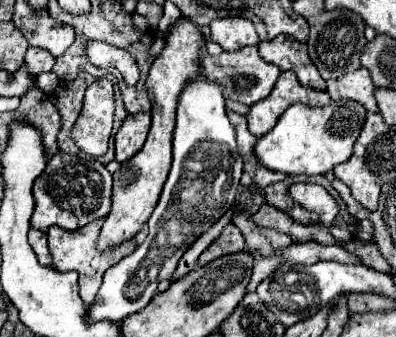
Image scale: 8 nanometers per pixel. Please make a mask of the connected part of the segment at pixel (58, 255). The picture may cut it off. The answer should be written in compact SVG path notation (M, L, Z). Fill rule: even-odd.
M104 217L92 221L86 227L80 227L76 231L64 231L62 227L50 227L50 231L48 231L48 247L50 247L52 259L54 259L54 269L58 269L62 273L76 271L80 275L80 297L88 305L92 305L94 299L96 299L96 293L98 293L98 289L102 285L104 271L108 267L116 265L120 259L124 259L136 247L136 241L124 241L124 243L120 243L116 247L110 247L106 251L100 251L96 247L96 241L98 241L102 223L104 223Z

